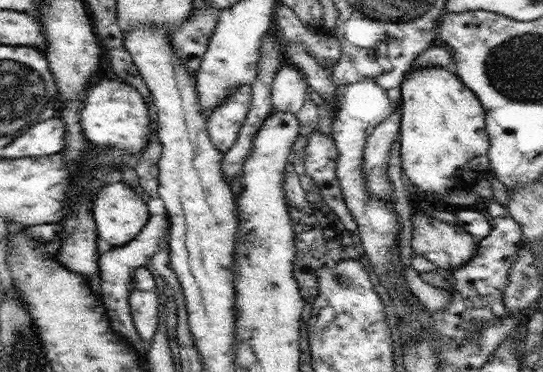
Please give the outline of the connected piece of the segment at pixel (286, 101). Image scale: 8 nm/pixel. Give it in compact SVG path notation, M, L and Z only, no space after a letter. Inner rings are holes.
M293 63L278 70L271 89L272 109L298 113L309 99L310 90L305 74Z

